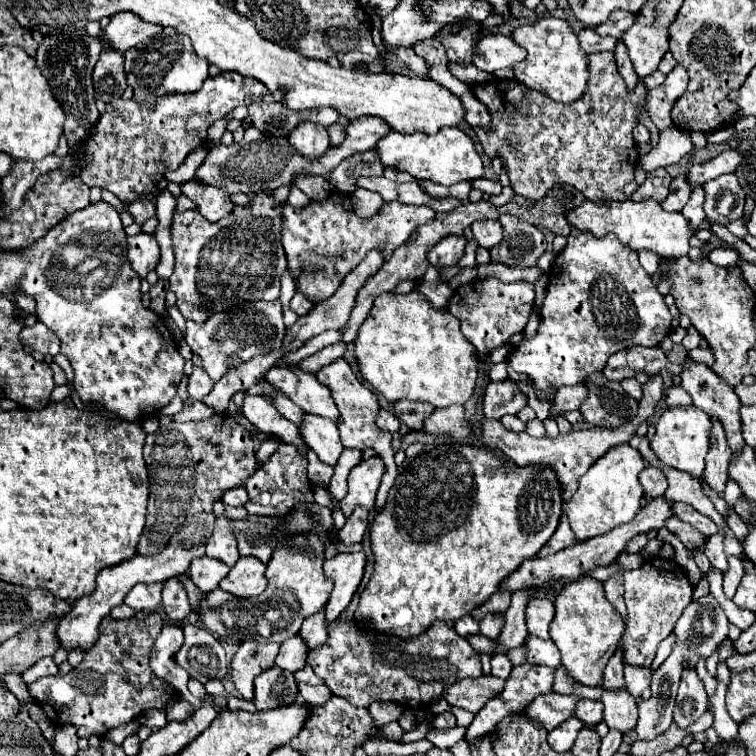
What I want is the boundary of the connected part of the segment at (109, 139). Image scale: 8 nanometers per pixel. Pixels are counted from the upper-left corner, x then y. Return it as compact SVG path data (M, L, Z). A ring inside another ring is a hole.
M223 72L215 78L207 78L203 88L193 94L167 94L161 102L149 110L137 106L133 100L119 98L107 104L107 112L99 118L85 154L89 154L89 166L81 170L81 178L87 186L107 188L123 202L133 202L139 194L157 192L155 182L163 178L167 170L177 170L187 154L201 144L207 144L207 128L223 118L229 110L249 106L251 102L279 102L283 92L269 94L263 82L241 76L237 72Z

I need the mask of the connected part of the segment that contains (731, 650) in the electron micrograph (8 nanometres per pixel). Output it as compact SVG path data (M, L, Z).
M723 640L721 642L721 646L719 646L719 662L725 662L727 658L731 658L731 656L737 656L739 652L737 652L737 648L735 648L735 642L733 640Z

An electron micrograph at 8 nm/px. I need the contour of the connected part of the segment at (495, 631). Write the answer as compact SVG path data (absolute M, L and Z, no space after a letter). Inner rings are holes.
M487 614L481 620L481 634L487 636L487 638L499 638L503 626L505 626L505 616L503 614Z

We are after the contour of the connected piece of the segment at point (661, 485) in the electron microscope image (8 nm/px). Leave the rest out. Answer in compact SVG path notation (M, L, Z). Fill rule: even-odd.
M647 466L641 474L639 474L639 480L643 484L643 490L645 494L649 496L663 496L663 492L667 490L667 478L665 474L659 470L659 468L653 468L653 466Z

